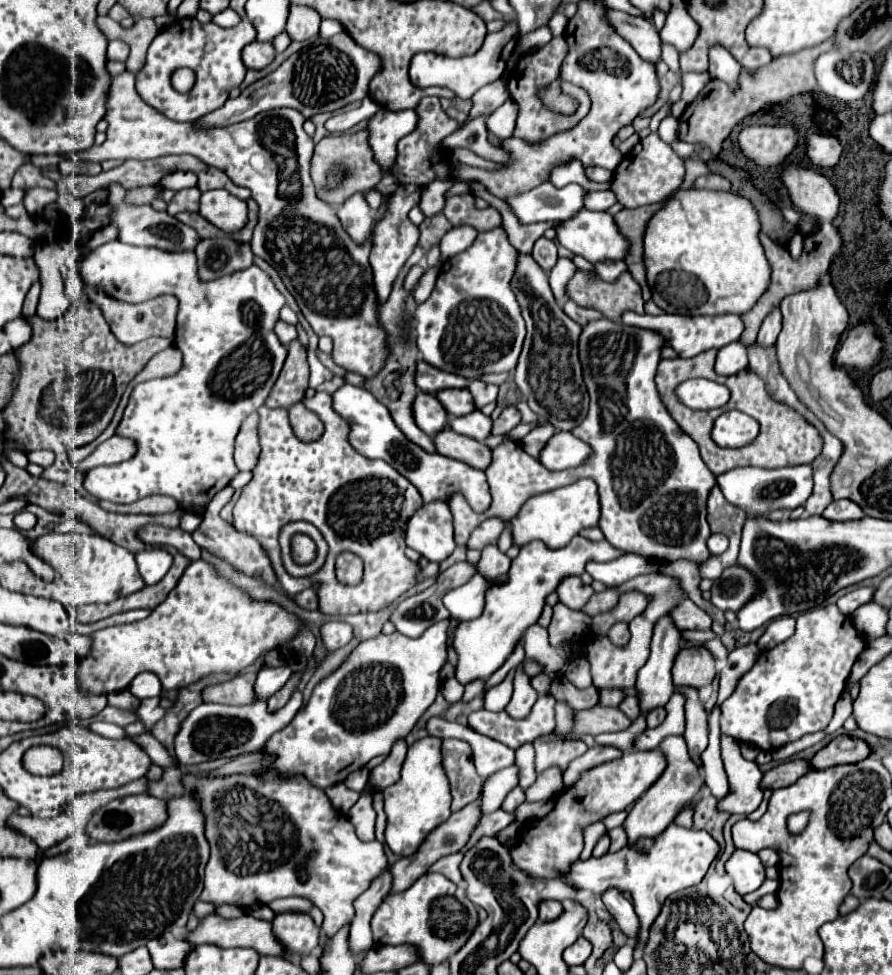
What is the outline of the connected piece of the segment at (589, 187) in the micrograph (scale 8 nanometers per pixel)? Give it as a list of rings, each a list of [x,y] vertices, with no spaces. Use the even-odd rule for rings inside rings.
[[[570,158],[570,160],[566,160],[566,162],[556,164],[556,166],[550,170],[548,180],[550,180],[554,186],[558,186],[558,188],[562,188],[562,186],[566,186],[566,184],[570,184],[570,182],[576,182],[576,184],[582,184],[587,192],[591,192],[609,189],[613,178],[605,183],[590,182],[590,180],[586,178],[586,174],[584,174],[582,162],[580,162],[578,158]]]

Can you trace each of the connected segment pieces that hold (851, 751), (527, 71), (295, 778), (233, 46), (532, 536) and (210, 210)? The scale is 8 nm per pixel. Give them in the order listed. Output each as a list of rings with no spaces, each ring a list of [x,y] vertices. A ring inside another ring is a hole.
[[[848,734],[836,736],[828,746],[824,746],[812,760],[812,768],[824,770],[830,766],[840,766],[840,764],[856,764],[872,754],[872,748],[868,746],[866,740],[854,738]]]
[[[558,36],[558,38],[552,38],[544,48],[524,54],[524,58],[520,60],[520,68],[518,68],[518,70],[510,76],[510,80],[508,80],[508,86],[512,88],[512,94],[516,94],[516,104],[520,106],[513,137],[524,139],[530,143],[537,143],[538,140],[544,140],[544,138],[548,138],[548,136],[552,136],[552,134],[556,134],[556,132],[562,132],[562,130],[568,130],[568,128],[576,126],[576,122],[582,120],[582,118],[588,114],[588,110],[590,110],[590,98],[588,98],[586,90],[582,90],[582,88],[578,88],[578,86],[572,86],[572,84],[562,82],[564,92],[580,100],[580,106],[578,106],[578,110],[576,110],[572,116],[562,116],[562,114],[548,112],[548,110],[542,106],[540,98],[536,96],[536,92],[538,92],[540,88],[544,88],[544,86],[548,86],[550,82],[558,80],[558,76],[560,76],[560,66],[562,66],[562,62],[564,62],[566,54],[568,54],[566,40],[564,40],[562,36]]]
[[[266,770],[262,772],[260,776],[256,774],[230,774],[230,776],[190,776],[190,774],[184,774],[182,776],[182,784],[184,784],[184,790],[194,794],[198,798],[198,804],[200,804],[200,810],[204,814],[204,820],[206,820],[206,840],[210,842],[210,860],[206,864],[206,876],[204,876],[204,890],[200,894],[198,900],[202,902],[210,902],[214,906],[222,906],[222,904],[232,904],[232,906],[238,906],[238,908],[248,908],[248,906],[254,906],[254,904],[268,904],[276,898],[288,898],[288,896],[300,896],[300,898],[306,898],[310,900],[316,908],[322,910],[324,921],[322,923],[322,930],[328,934],[328,936],[334,936],[342,926],[350,924],[350,920],[354,918],[354,908],[352,908],[352,902],[356,900],[356,896],[360,896],[364,890],[368,890],[370,882],[374,878],[378,878],[378,874],[384,874],[388,870],[388,860],[386,860],[386,854],[384,854],[384,846],[374,840],[374,842],[362,842],[358,836],[356,836],[356,830],[352,826],[352,822],[348,820],[346,814],[338,814],[338,810],[332,808],[328,796],[324,794],[322,788],[316,788],[306,776],[302,774],[282,774],[278,770]]]
[[[196,18],[174,20],[172,24],[162,28],[160,34],[150,44],[146,64],[136,74],[136,90],[150,106],[154,106],[158,112],[176,122],[198,120],[204,114],[220,108],[226,102],[230,90],[238,88],[240,82],[244,80],[246,66],[240,58],[240,50],[250,40],[256,40],[256,30],[246,18],[232,28],[214,26],[212,22],[202,24]],[[184,66],[194,70],[196,84],[190,92],[180,94],[172,88],[170,76],[176,68]]]
[[[584,478],[574,484],[532,496],[510,524],[512,524],[514,544],[518,546],[524,546],[526,542],[532,542],[532,540],[542,540],[548,548],[562,548],[580,530],[596,526],[598,518],[600,518],[600,498],[598,498],[596,482],[590,478]]]
[[[226,189],[202,192],[200,214],[226,234],[240,232],[248,224],[248,206]]]

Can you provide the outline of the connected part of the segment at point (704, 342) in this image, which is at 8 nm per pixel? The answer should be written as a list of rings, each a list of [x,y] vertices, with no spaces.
[[[624,312],[620,318],[622,324],[628,326],[638,326],[638,328],[648,328],[648,330],[656,330],[658,334],[662,334],[670,346],[676,350],[676,354],[680,358],[692,358],[698,356],[700,352],[706,350],[720,350],[722,346],[740,340],[744,326],[742,326],[742,318],[734,316],[734,314],[724,314],[724,316],[698,316],[698,318],[684,318],[684,316],[674,316],[674,314],[660,314],[660,316],[650,316],[650,314],[636,314],[636,312]]]

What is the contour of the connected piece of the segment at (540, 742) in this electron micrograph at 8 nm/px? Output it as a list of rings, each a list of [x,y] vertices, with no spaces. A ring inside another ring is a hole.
[[[554,732],[544,734],[540,738],[534,740],[534,748],[536,748],[536,770],[542,772],[548,766],[560,766],[562,770],[566,770],[566,766],[582,756],[588,746],[580,740],[564,740],[558,738]]]

